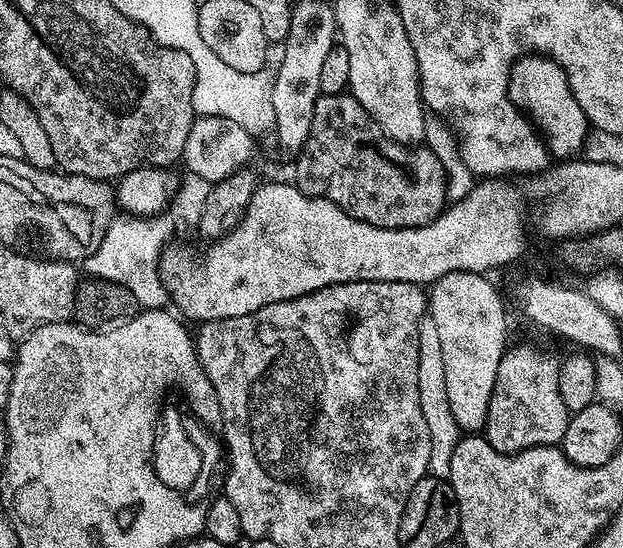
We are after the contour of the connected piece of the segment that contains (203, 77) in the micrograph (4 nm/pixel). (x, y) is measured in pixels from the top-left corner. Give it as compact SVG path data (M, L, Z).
M197 21L187 23L185 50L195 62L195 88L191 98L191 106L200 116L212 115L233 121L241 125L253 137L259 137L262 131L270 132L275 126L273 101L271 100L271 83L266 74L241 73L232 69L201 41L201 33L197 29Z

